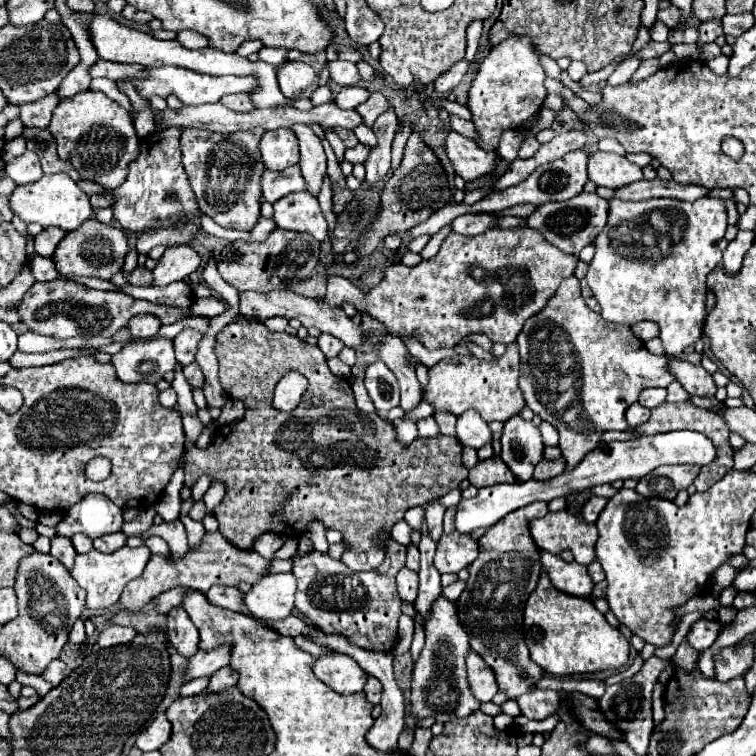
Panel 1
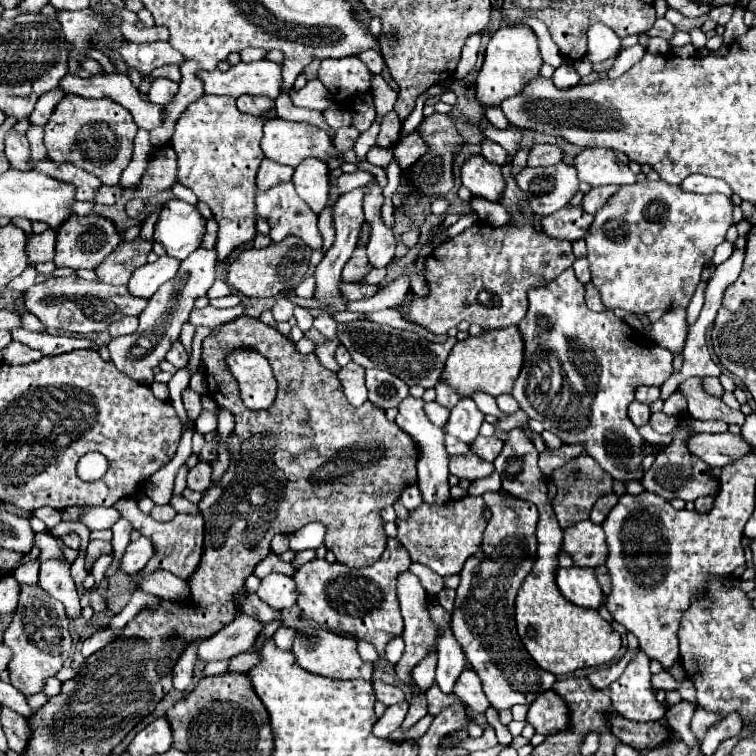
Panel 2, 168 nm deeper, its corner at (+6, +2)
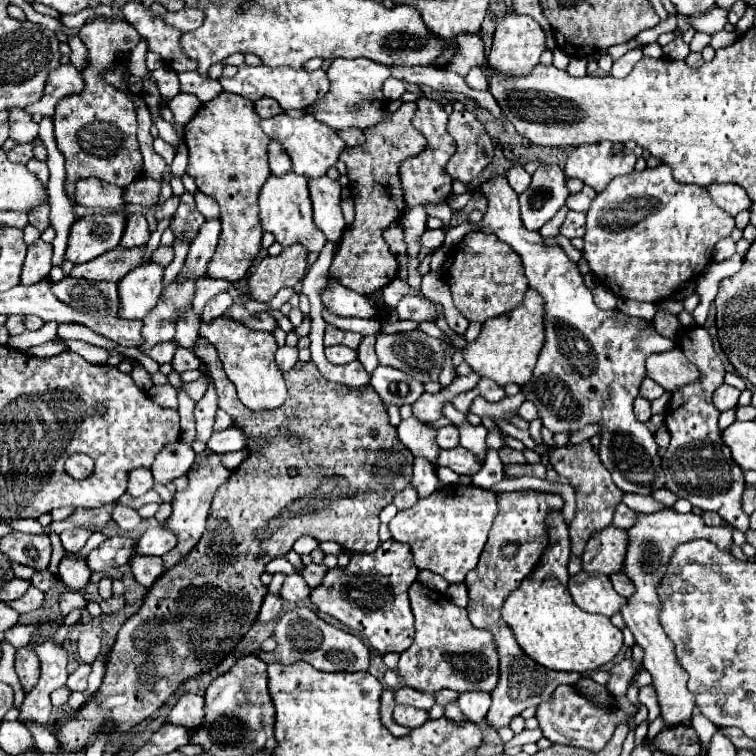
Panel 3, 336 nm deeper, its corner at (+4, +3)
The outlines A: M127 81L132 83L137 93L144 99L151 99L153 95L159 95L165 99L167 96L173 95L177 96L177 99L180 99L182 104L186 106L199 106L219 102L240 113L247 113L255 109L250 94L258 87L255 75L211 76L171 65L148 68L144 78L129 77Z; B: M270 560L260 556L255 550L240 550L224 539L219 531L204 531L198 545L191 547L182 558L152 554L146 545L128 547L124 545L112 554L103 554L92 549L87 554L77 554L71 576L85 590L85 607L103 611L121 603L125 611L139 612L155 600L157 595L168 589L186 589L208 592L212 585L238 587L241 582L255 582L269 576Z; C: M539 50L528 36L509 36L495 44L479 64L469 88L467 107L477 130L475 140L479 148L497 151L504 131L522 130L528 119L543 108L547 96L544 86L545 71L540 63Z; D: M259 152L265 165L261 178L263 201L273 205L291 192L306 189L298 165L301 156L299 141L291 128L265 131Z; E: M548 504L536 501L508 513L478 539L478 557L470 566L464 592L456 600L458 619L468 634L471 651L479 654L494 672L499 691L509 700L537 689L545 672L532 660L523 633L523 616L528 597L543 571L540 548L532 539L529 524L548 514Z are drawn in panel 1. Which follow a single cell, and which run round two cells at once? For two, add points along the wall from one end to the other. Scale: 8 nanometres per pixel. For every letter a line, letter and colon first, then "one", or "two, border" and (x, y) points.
A: two, border (249, 94), (246, 92), (230, 93), (224, 95), (219, 101)
B: two, border (151, 553), (141, 573), (122, 590), (118, 599), (119, 602)
C: one
D: two, border (297, 164), (292, 164), (282, 170), (265, 169)
E: one

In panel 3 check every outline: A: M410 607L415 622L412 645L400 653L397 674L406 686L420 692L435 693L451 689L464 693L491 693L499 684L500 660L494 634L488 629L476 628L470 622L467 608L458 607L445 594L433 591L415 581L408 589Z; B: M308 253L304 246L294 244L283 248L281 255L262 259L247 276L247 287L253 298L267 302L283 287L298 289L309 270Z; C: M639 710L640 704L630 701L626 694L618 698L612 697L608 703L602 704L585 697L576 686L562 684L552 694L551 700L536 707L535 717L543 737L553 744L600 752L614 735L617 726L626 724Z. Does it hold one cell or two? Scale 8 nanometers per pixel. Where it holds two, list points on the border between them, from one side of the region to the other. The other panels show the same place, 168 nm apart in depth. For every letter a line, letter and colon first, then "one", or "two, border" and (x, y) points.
A: one
B: one
C: one

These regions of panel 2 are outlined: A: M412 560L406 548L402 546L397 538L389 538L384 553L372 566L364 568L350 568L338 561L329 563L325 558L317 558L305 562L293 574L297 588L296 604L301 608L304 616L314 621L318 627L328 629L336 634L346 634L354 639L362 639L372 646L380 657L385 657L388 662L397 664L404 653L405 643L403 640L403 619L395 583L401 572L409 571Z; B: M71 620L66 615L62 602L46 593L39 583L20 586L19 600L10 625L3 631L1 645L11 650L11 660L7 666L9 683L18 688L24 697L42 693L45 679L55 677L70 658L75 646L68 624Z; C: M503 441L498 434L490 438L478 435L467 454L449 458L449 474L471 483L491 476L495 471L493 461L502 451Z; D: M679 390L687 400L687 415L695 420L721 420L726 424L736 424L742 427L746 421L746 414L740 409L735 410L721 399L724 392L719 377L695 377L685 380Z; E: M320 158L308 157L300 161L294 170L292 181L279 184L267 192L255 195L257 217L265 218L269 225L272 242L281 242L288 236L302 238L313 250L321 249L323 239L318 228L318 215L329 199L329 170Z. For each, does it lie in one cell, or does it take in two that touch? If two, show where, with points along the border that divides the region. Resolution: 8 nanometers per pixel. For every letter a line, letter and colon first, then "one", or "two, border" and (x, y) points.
A: two, border (402, 635), (395, 635), (385, 645), (385, 656)
B: one
C: two, border (470, 451), (481, 457), (492, 462)
D: two, border (701, 379), (701, 387), (707, 393), (720, 397)
E: two, border (292, 181), (297, 194), (317, 215)

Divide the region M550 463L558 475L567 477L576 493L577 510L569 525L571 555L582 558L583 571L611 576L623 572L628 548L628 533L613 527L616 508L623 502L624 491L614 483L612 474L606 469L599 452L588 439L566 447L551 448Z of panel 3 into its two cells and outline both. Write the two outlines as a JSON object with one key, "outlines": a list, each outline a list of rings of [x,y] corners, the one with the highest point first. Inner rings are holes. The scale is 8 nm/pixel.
{"outlines":[[[[588,439],[566,447],[551,448],[550,463],[558,475],[567,477],[576,493],[577,510],[569,525],[571,555],[582,558],[584,549],[593,536],[608,526],[613,526],[616,508],[623,502],[624,491],[614,483],[612,474],[606,469],[599,457],[599,452]]],[[[608,526],[588,541],[582,555],[583,571],[611,576],[623,572],[628,548],[628,533]]]]}

